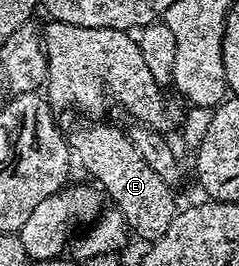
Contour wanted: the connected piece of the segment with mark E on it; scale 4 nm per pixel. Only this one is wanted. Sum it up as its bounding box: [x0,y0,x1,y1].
[68,121,178,242]

